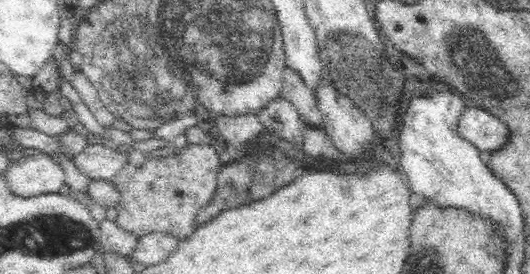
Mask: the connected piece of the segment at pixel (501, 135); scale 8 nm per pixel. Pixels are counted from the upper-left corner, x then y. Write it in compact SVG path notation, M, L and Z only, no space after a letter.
M467 104L459 127L480 151L498 152L511 141L511 128L493 113Z

